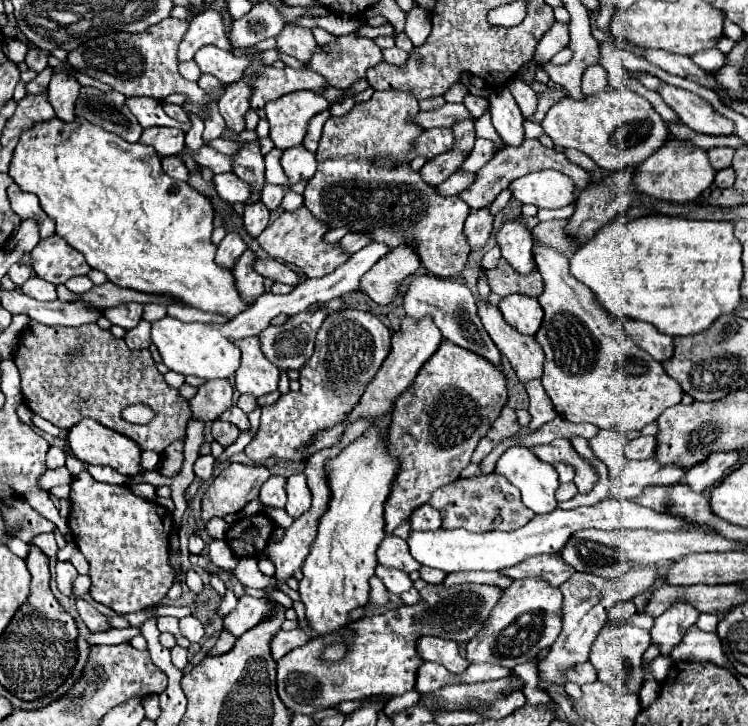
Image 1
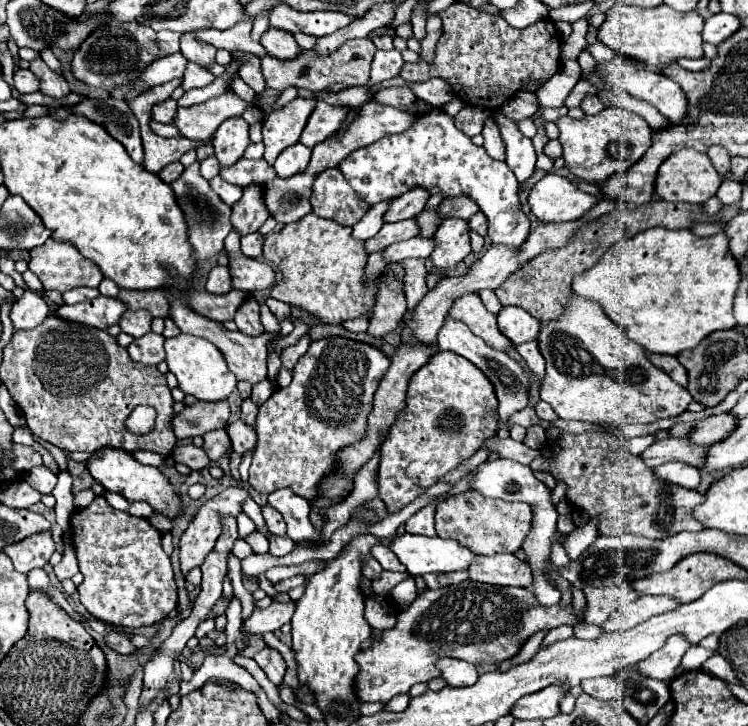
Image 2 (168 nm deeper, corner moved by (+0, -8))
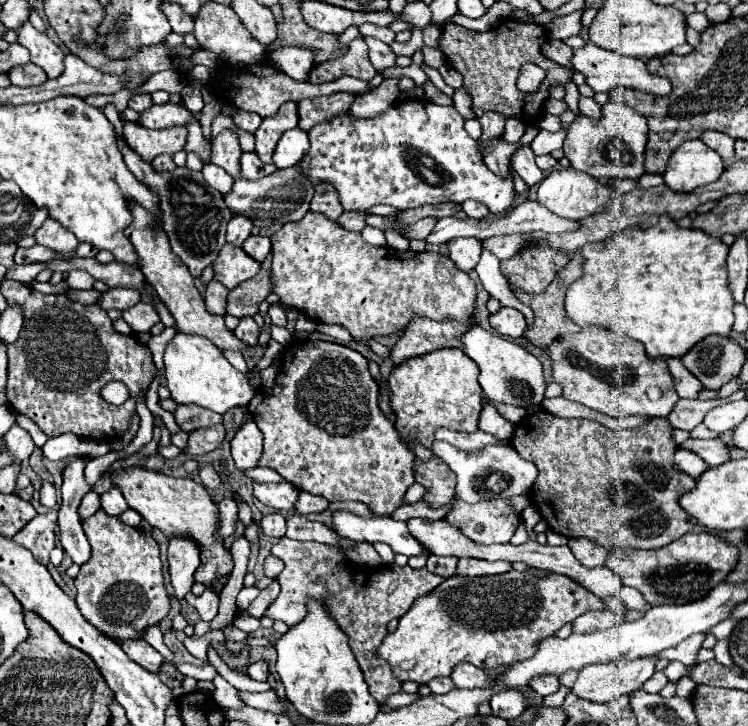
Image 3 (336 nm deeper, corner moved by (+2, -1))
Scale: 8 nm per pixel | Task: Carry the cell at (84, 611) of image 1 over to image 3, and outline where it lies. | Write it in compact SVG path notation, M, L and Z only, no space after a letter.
M133 639L133 641L121 641L121 649L129 655L129 659L133 659L137 665L145 667L147 671L159 673L161 663L163 663L163 655L159 651L155 651L147 641L143 639Z

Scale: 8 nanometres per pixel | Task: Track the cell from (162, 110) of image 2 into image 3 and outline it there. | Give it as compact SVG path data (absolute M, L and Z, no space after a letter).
M147 93L131 95L131 99L129 99L129 103L127 103L127 107L129 107L129 109L133 109L133 111L137 111L137 113L141 113L141 111L149 109L151 105L153 105L153 103L151 103L151 95L147 95Z

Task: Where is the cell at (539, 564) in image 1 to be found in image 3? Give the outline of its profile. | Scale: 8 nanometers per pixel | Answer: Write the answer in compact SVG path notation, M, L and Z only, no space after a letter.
M459 559L457 573L459 577L477 577L477 575L497 575L507 573L511 569L511 563L507 561L481 561L481 559Z

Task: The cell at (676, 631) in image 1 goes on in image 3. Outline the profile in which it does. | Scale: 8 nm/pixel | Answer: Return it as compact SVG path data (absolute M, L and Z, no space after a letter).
M651 657L589 665L579 671L571 693L593 703L607 703L621 695L635 693L653 673L655 661Z

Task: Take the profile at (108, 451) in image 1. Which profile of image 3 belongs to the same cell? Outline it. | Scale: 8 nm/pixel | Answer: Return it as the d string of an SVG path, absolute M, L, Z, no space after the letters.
M141 467L117 471L115 475L111 475L111 479L117 485L117 489L121 489L129 507L139 511L149 525L161 529L167 537L183 535L199 545L201 565L199 565L199 571L195 571L195 581L203 583L207 589L219 595L221 589L225 587L223 579L227 579L233 571L233 557L229 549L225 549L223 539L217 537L219 513L217 513L215 501L205 491L205 487L201 487L191 479L173 479L163 473L141 469Z

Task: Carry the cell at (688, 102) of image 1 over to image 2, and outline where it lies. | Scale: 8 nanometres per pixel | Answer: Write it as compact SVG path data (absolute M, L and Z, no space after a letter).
M615 56L611 62L607 64L597 64L599 70L603 70L603 76L607 78L607 84L619 92L631 94L639 100L649 102L651 106L655 106L669 122L685 122L687 120L687 96L683 94L683 90L667 76L657 74L657 72L649 72L643 68L637 68L633 64L627 64L625 58Z

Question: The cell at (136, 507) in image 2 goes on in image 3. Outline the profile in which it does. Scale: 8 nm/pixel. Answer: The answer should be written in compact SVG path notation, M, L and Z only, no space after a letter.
M113 487L111 491L103 493L101 495L101 509L107 513L107 515L121 515L121 511L127 511L129 505L127 501L123 499L121 491L117 487Z

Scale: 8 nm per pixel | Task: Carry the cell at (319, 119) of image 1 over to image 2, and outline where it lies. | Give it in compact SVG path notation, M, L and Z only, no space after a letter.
M317 102L299 142L305 144L307 148L317 146L317 142L323 142L323 138L329 138L331 134L339 130L347 112L349 108L339 108L339 106L329 106L325 102Z

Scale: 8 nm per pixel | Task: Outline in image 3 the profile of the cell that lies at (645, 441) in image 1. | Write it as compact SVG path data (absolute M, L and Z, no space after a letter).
M687 439L683 447L693 449L701 459L707 461L709 467L717 467L729 461L729 445L717 439Z

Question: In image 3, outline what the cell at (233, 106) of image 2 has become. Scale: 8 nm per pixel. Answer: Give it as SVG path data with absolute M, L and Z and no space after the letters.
M163 103L163 105L153 105L147 111L139 113L137 123L147 129L167 129L175 125L185 125L191 117L193 113L187 107Z

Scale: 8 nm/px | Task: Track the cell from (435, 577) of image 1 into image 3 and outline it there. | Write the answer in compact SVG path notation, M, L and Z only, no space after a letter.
M429 557L427 559L427 571L435 573L435 575L441 575L441 577L453 577L455 575L455 569L457 569L457 557Z

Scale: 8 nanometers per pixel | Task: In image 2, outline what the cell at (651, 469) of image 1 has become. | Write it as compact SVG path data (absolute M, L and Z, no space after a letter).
M683 462L661 464L661 466L653 468L653 476L657 480L671 482L671 484L677 484L677 486L683 486L683 488L697 488L699 482L701 482L699 470L695 466L689 466L689 464L683 464Z

